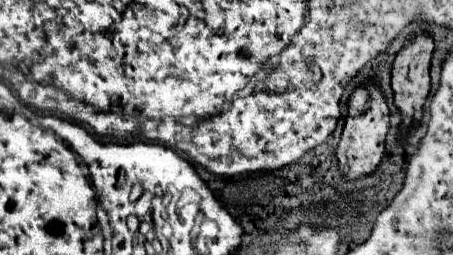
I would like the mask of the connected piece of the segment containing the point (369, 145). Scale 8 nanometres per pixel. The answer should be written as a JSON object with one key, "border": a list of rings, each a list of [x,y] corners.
{"border":[[[376,84],[358,88],[350,96],[344,132],[336,150],[338,170],[346,180],[358,180],[378,170],[380,160],[384,156],[384,138],[388,134],[388,126],[390,126],[390,110],[384,96],[380,94],[380,88]]]}

